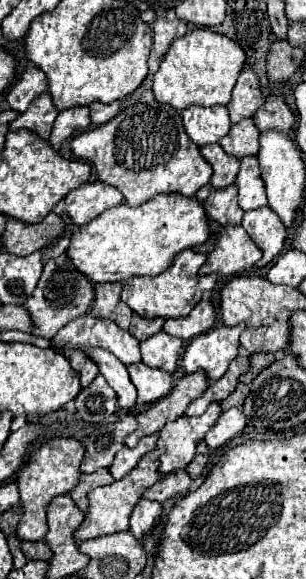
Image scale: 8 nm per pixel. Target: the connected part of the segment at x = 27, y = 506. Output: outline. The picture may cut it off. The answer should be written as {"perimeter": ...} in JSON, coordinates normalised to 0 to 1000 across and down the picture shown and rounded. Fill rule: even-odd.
{"perimeter":[[[232,755],[141,762],[134,772],[101,782],[88,800],[56,817],[56,838],[69,851],[69,876],[75,876],[75,896],[56,910],[56,924],[69,931],[95,931],[95,934],[147,931],[147,910],[154,910],[147,876],[167,869],[173,858],[212,855],[219,848],[252,841],[265,827],[258,803],[271,793],[278,793],[278,772]]]}

